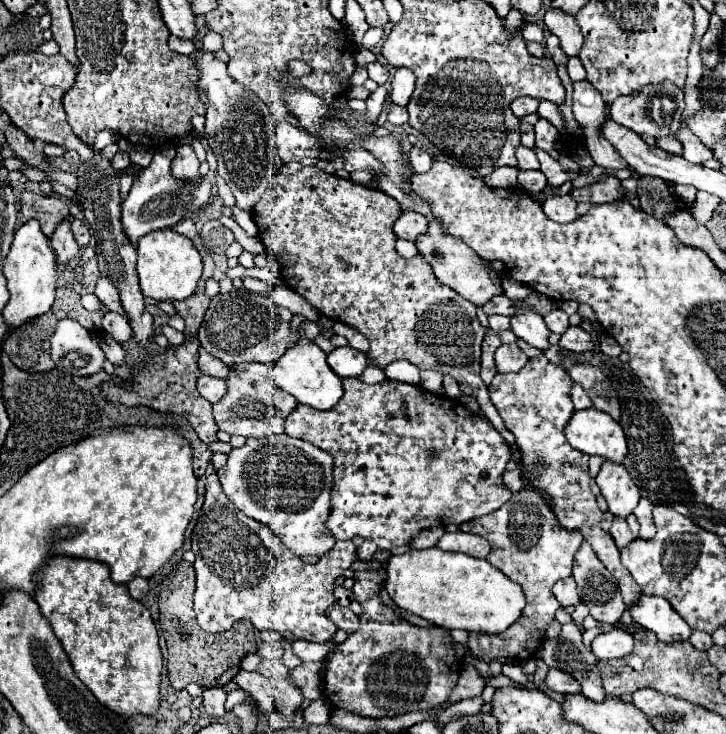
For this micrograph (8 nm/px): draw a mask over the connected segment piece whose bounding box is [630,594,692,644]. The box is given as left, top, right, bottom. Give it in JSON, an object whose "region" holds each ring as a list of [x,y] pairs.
{"region":[[[642,594],[638,602],[630,606],[630,614],[634,622],[646,630],[652,630],[666,644],[684,642],[692,634],[692,628],[676,614],[676,610],[672,610],[670,602],[660,596]]]}

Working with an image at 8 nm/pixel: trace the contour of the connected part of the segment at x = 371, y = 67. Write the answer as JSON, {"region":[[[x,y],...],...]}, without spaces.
{"region":[[[372,62],[372,64],[368,64],[368,66],[366,66],[366,70],[368,70],[368,78],[370,78],[370,80],[374,80],[376,84],[386,84],[386,82],[388,82],[388,78],[390,78],[388,68],[386,68],[386,66],[382,66],[380,62]]]}

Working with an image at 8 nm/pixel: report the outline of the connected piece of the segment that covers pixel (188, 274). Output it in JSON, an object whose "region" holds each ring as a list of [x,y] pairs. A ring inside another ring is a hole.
{"region":[[[158,230],[140,238],[136,250],[138,250],[136,272],[140,278],[142,294],[146,298],[170,302],[170,300],[184,300],[194,294],[198,280],[202,276],[202,258],[192,240],[174,230]]]}

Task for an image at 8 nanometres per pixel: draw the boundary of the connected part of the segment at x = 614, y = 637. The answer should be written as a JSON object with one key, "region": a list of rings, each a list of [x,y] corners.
{"region":[[[614,628],[614,630],[606,632],[606,634],[600,634],[592,642],[592,652],[596,654],[598,660],[624,658],[624,656],[628,656],[632,652],[632,646],[634,646],[632,634]]]}

